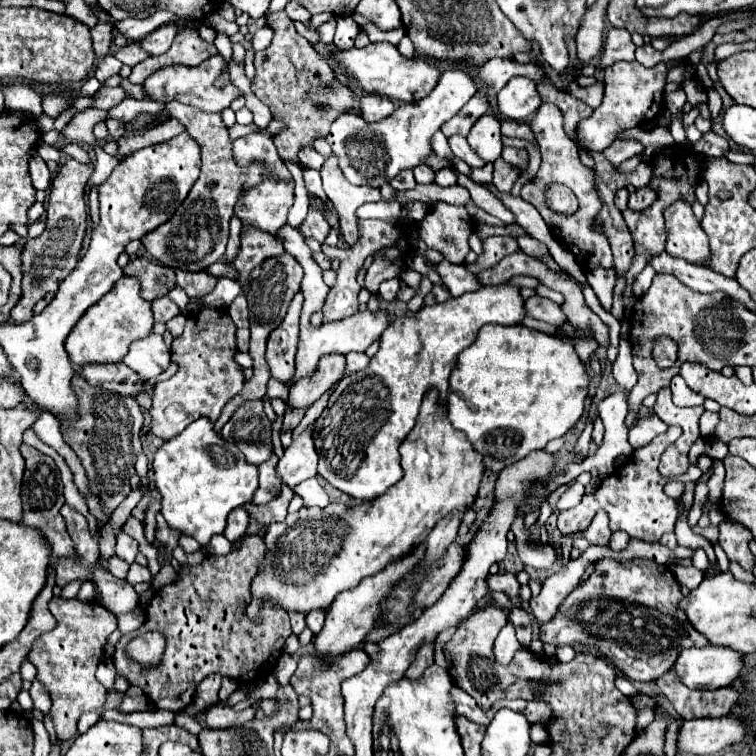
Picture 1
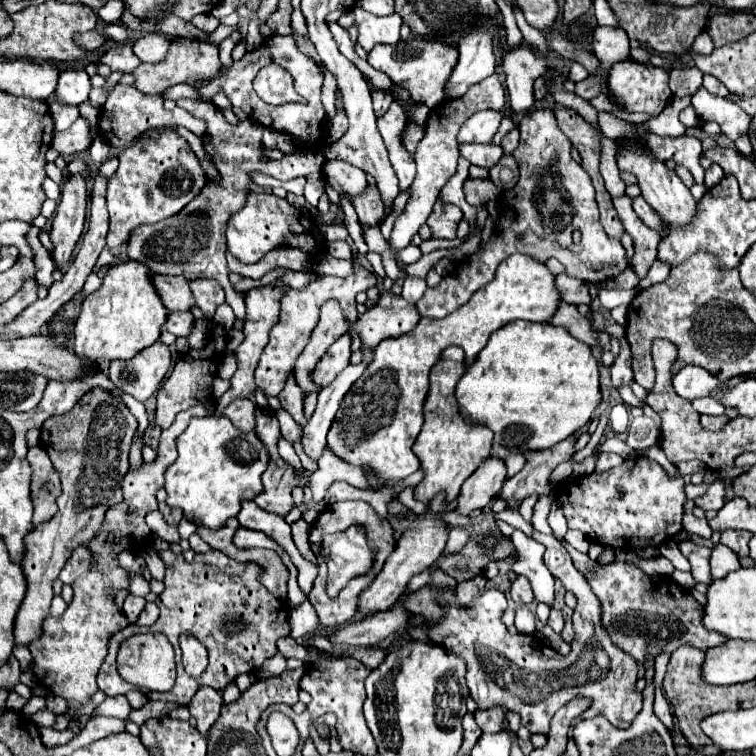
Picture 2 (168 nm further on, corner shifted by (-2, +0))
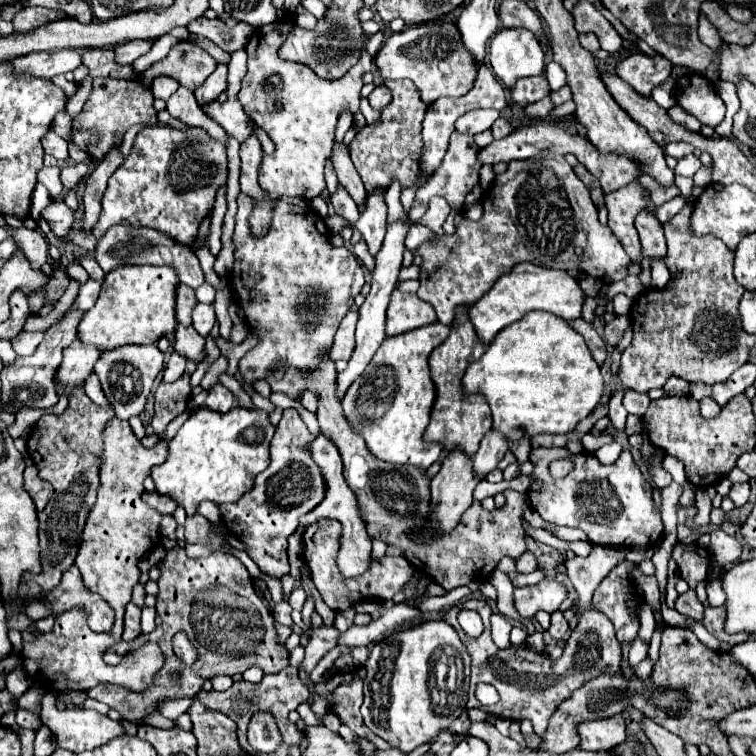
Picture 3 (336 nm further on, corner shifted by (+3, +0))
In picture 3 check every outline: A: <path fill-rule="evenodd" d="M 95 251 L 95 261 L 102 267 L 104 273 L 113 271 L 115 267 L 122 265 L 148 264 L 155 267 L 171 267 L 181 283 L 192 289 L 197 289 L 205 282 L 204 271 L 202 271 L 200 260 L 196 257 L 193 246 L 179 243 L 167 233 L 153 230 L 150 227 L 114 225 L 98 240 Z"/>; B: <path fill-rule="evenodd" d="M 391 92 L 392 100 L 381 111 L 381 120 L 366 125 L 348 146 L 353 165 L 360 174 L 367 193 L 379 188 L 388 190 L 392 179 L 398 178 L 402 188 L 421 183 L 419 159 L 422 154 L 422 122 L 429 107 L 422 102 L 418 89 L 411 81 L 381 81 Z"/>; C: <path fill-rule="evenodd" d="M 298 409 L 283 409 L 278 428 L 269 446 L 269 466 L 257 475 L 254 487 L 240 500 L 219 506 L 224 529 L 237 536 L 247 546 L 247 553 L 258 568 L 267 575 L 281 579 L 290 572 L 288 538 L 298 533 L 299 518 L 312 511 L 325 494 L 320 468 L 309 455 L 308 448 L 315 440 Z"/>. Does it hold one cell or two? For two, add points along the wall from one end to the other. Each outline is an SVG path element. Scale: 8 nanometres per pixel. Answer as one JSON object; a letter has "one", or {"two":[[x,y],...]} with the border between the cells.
{"A":"one","B":"one","C":"one"}

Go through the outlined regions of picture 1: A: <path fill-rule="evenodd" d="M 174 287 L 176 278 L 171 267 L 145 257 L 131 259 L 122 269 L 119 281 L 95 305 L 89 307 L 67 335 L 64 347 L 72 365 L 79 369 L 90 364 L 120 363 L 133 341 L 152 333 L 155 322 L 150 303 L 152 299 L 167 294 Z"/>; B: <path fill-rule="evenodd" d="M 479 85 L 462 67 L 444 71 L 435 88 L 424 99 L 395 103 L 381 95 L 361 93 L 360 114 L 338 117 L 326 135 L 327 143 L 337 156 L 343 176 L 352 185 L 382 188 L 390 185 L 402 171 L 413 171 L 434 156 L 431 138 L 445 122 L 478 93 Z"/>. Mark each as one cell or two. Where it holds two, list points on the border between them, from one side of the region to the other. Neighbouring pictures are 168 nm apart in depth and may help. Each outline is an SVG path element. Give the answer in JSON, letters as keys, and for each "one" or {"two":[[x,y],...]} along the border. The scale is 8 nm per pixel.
{"A":{"two":[[122,274],[132,276],[136,280],[139,284],[139,294],[149,302]]},"B":{"two":[[397,103],[390,114],[375,121],[367,121],[359,114]]}}

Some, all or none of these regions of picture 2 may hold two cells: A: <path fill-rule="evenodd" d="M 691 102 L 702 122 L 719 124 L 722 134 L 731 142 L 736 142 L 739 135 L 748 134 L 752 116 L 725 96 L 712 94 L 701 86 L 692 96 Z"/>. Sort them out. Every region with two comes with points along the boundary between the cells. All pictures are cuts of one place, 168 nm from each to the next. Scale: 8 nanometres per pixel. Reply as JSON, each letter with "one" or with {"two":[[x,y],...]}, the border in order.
{"A":"one"}

